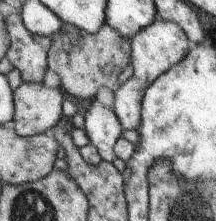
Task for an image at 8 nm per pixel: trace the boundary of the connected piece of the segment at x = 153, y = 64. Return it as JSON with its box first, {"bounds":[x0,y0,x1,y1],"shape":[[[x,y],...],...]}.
{"bounds":[113,17,190,130],"shape":[[[158,17],[154,18],[148,27],[144,27],[129,39],[129,62],[133,69],[132,76],[113,91],[113,112],[123,130],[136,130],[140,121],[140,101],[146,88],[162,73],[178,63],[188,53],[189,48],[190,43],[182,29],[175,23],[162,21]]]}

